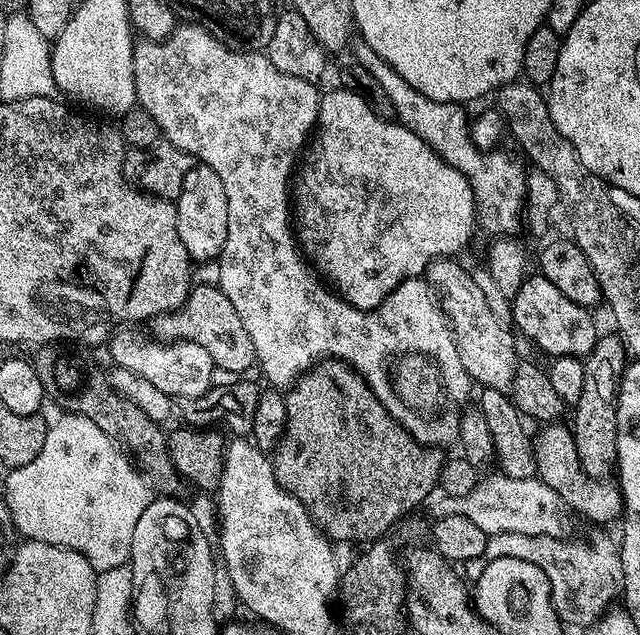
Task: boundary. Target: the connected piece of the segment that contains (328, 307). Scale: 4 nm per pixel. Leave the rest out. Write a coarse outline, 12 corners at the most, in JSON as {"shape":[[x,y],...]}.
{"shape":[[189,22],[138,106],[226,188],[218,285],[269,384],[341,359],[424,446],[474,384],[432,284],[359,311],[290,218],[315,82]]}

